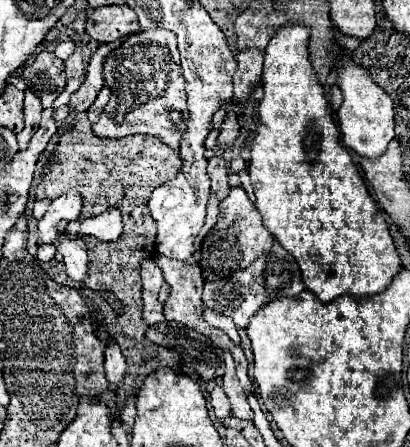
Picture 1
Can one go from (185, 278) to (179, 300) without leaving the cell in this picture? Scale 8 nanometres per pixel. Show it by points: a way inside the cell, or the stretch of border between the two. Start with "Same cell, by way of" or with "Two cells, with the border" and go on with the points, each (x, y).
Same cell, by way of (186, 289)

